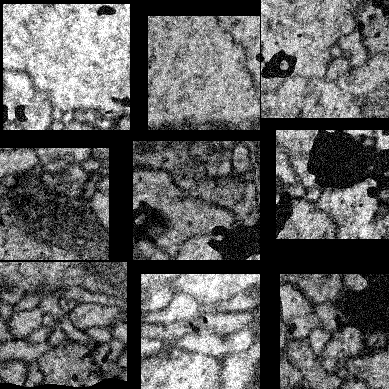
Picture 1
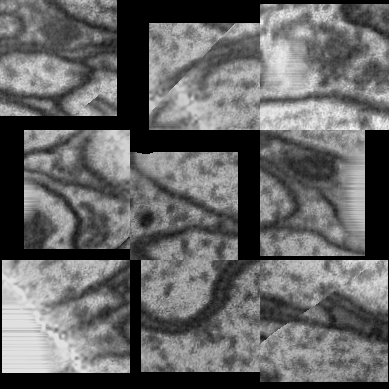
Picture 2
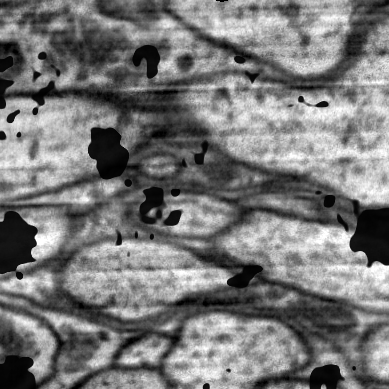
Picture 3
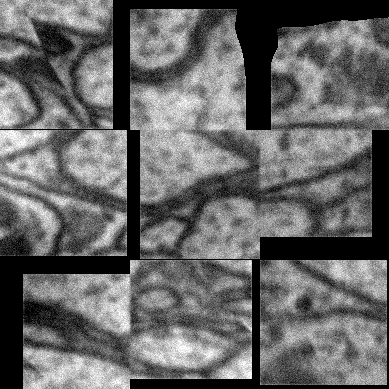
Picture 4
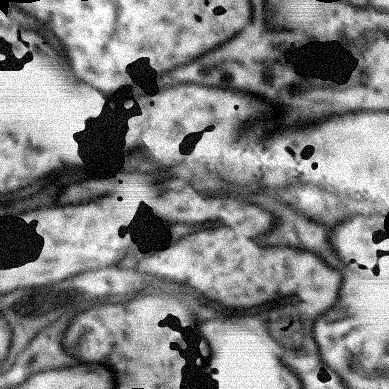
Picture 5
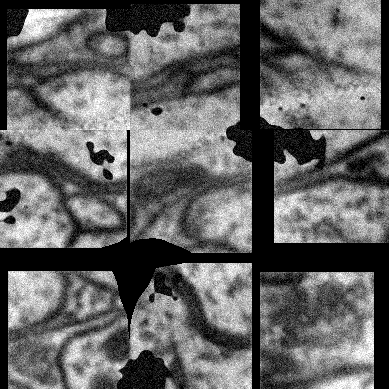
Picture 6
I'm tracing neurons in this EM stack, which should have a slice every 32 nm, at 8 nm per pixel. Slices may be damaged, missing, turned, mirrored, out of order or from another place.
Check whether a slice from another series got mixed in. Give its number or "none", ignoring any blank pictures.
1

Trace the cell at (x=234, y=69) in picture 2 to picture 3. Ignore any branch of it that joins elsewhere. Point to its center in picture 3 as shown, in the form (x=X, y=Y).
(x=220, y=359)

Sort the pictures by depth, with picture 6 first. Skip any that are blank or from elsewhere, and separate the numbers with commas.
6, 5, 4, 3, 2

